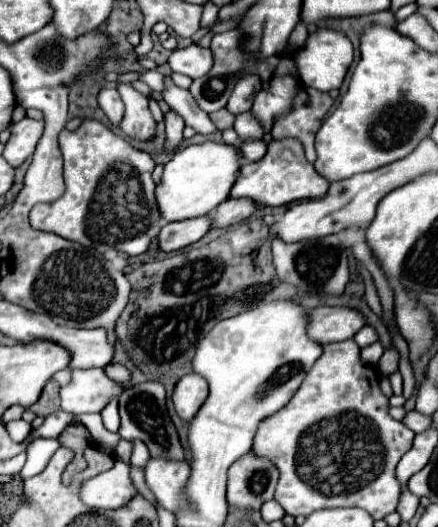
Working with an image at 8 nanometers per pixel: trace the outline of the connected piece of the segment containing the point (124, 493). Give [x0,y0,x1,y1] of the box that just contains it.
[79,460,139,510]

